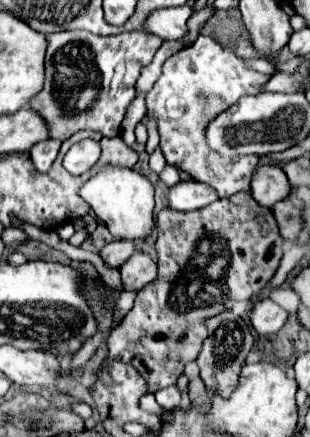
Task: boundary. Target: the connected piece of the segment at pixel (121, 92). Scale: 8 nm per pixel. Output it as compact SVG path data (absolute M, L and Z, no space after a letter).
M60 31L46 35L46 39L46 81L42 91L30 99L30 107L46 121L50 139L66 141L80 129L92 129L106 137L116 137L120 133L120 123L126 115L126 109L136 97L134 83L140 77L142 67L152 61L154 53L162 45L162 39L146 35L142 31L128 31L112 37L98 37L90 31Z

